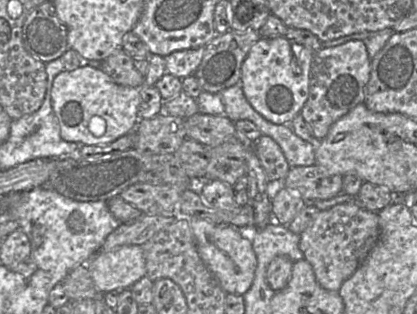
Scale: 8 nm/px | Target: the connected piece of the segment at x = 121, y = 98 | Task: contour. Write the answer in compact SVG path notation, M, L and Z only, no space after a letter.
M91 66L60 72L52 84L51 104L61 138L81 146L109 144L132 131L140 120L139 88L119 85L102 70Z

